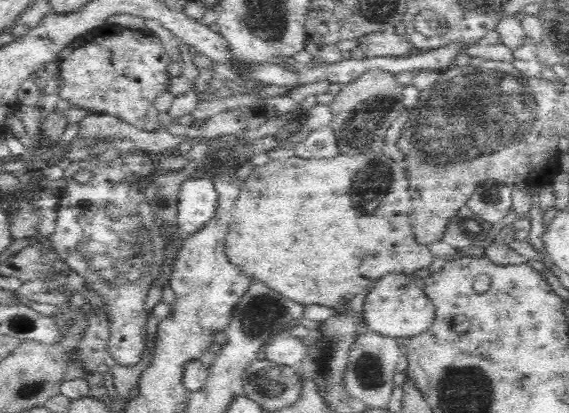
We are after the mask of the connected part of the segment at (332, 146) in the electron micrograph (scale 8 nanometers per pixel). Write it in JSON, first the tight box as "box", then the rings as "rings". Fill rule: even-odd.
{"box":[295,124,340,157],"rings":[[[331,124],[314,129],[303,141],[296,143],[295,155],[299,157],[335,157],[340,153],[340,143]]]}

